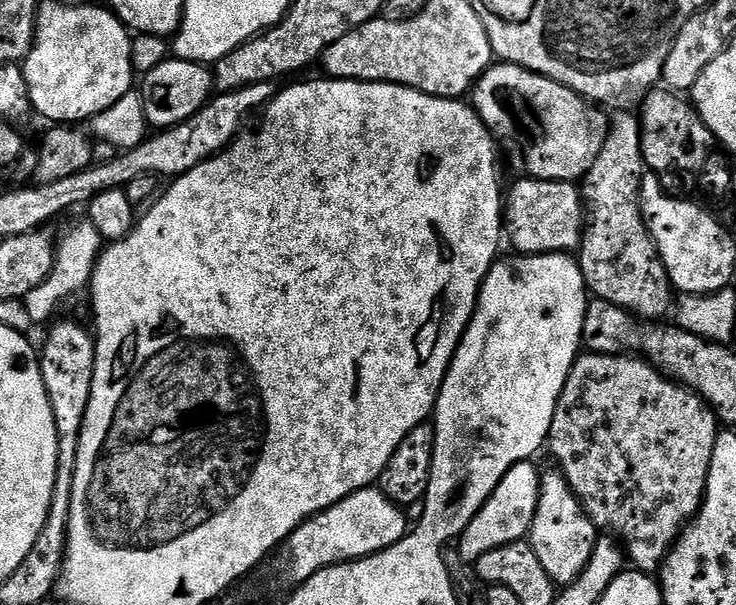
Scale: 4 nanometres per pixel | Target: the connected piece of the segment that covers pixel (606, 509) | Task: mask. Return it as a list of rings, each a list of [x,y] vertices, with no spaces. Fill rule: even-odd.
[[[584,354],[572,367],[572,372],[566,378],[566,386],[562,386],[562,394],[556,403],[554,418],[550,422],[547,451],[552,451],[556,459],[555,467],[566,478],[566,482],[574,490],[576,497],[584,508],[584,513],[592,519],[601,533],[607,534],[622,542],[622,547],[633,569],[649,574],[655,573],[667,558],[680,533],[687,528],[688,523],[696,517],[696,511],[704,501],[704,491],[708,488],[710,464],[714,458],[714,446],[718,435],[718,421],[712,407],[690,388],[668,379],[663,372],[653,368],[647,360],[637,358],[632,354],[623,356],[598,356]]]

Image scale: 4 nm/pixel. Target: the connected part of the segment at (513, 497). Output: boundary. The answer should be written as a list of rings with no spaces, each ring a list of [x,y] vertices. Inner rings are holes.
[[[532,462],[516,464],[505,474],[502,482],[498,482],[490,498],[484,502],[482,510],[478,510],[470,526],[466,526],[458,537],[462,559],[474,562],[490,550],[506,546],[514,540],[524,540],[531,532],[534,514],[538,510],[542,475],[541,469],[536,469],[534,465]]]

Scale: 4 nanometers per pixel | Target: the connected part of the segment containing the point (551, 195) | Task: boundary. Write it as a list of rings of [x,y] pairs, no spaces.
[[[523,178],[512,188],[512,193],[506,196],[506,236],[512,239],[512,244],[521,256],[541,256],[562,252],[572,254],[579,249],[580,239],[584,237],[586,209],[581,189],[575,183],[567,180],[533,180]]]

